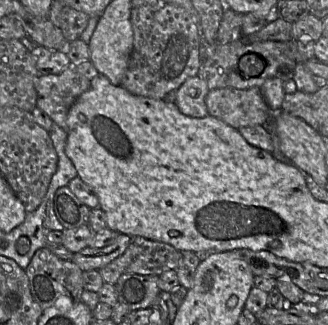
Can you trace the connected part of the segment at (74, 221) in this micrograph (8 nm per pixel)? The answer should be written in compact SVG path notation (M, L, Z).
M67 186L56 190L53 197L56 218L65 229L88 224L90 208L76 198Z

